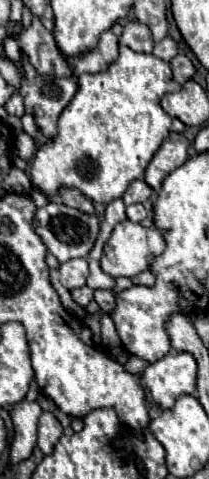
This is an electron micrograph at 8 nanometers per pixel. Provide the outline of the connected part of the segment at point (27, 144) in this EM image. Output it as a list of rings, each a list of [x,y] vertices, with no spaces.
[[[21,132],[17,136],[17,152],[19,152],[19,158],[23,158],[25,162],[29,162],[35,156],[35,142],[29,134]]]

